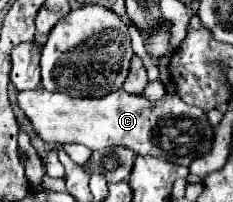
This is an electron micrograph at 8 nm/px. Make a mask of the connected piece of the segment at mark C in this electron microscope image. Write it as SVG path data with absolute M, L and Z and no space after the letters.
M35 88L29 92L19 92L19 106L25 112L25 116L31 120L39 138L47 144L83 144L91 152L113 148L113 146L125 146L139 156L169 158L169 162L177 162L181 166L191 166L193 158L201 158L203 154L207 154L211 150L213 136L215 136L215 130L201 108L189 106L181 102L177 94L169 94L169 92L161 100L151 102L143 96L129 94L125 90L117 90L103 98L69 98L67 94L61 94L61 92L53 94L43 88Z

